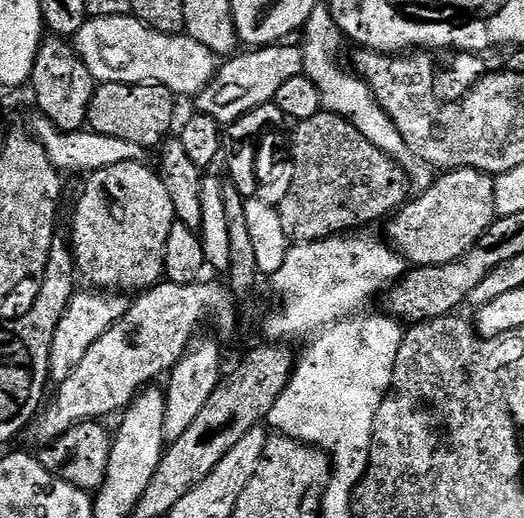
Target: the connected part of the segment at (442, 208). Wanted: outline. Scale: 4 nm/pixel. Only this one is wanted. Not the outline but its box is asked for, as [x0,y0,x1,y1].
[387,168,498,267]

